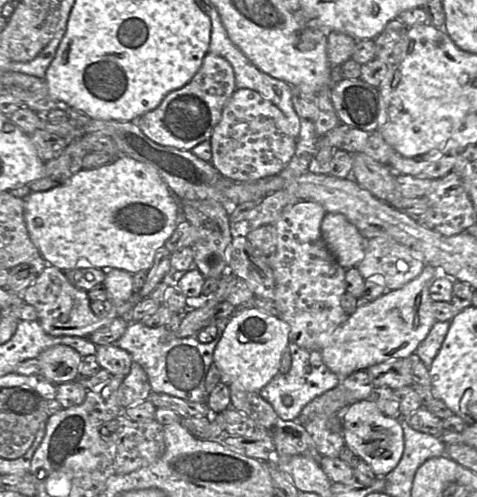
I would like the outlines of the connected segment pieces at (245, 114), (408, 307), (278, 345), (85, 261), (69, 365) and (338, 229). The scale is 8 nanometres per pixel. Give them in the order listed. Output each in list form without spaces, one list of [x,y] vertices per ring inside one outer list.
[[[236,88],[233,92],[209,141],[212,165],[223,176],[241,182],[277,175],[294,156],[297,143],[282,111],[258,92],[248,88]]]
[[[425,265],[420,275],[403,287],[386,290],[373,301],[360,302],[357,309],[334,331],[328,344],[320,350],[322,360],[329,370],[339,378],[345,378],[356,371],[366,370],[372,365],[388,360],[404,359],[414,354],[437,321],[433,315],[433,300],[429,294],[429,288],[438,272],[436,268]]]
[[[255,307],[247,308],[229,318],[214,351],[214,363],[220,369],[222,382],[240,390],[259,393],[279,372],[281,358],[289,349],[290,325]]]
[[[127,155],[95,169],[81,169],[63,184],[47,191],[30,192],[24,200],[29,237],[47,265],[61,271],[75,268],[117,268],[135,274],[151,269],[156,252],[171,237],[179,222],[175,195],[156,169]]]
[[[54,345],[42,351],[37,357],[40,371],[49,382],[58,385],[76,380],[82,356],[66,345]]]
[[[327,212],[321,234],[328,250],[344,269],[355,268],[364,257],[367,239],[340,213]]]

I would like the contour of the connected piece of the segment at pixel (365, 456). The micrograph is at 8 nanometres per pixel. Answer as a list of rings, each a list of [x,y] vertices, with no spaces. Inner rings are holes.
[[[365,399],[354,401],[343,409],[341,420],[345,445],[366,462],[377,477],[384,477],[397,466],[404,450],[399,419],[384,415],[374,401]]]

